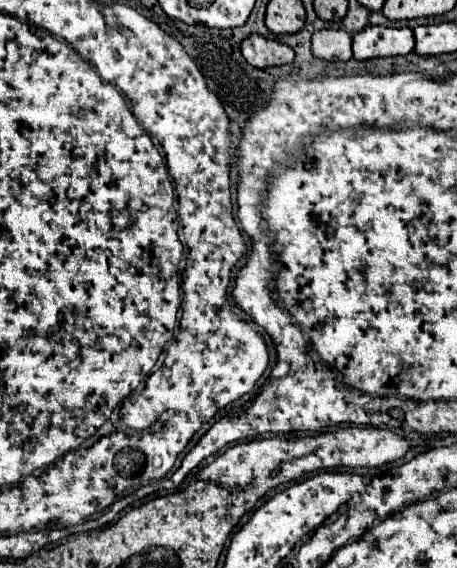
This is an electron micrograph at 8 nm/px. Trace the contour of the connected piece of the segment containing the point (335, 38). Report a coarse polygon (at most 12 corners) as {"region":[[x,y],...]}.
{"region":[[324,28],[312,34],[322,60],[350,60],[352,34]]}

